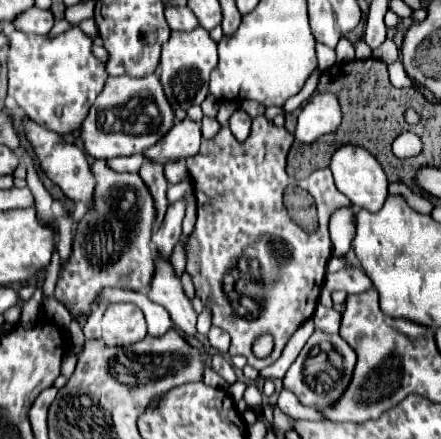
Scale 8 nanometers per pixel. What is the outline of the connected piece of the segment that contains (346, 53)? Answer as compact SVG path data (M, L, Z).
M341 38L337 48L337 62L349 62L349 60L355 60L355 46L347 40L347 38Z

